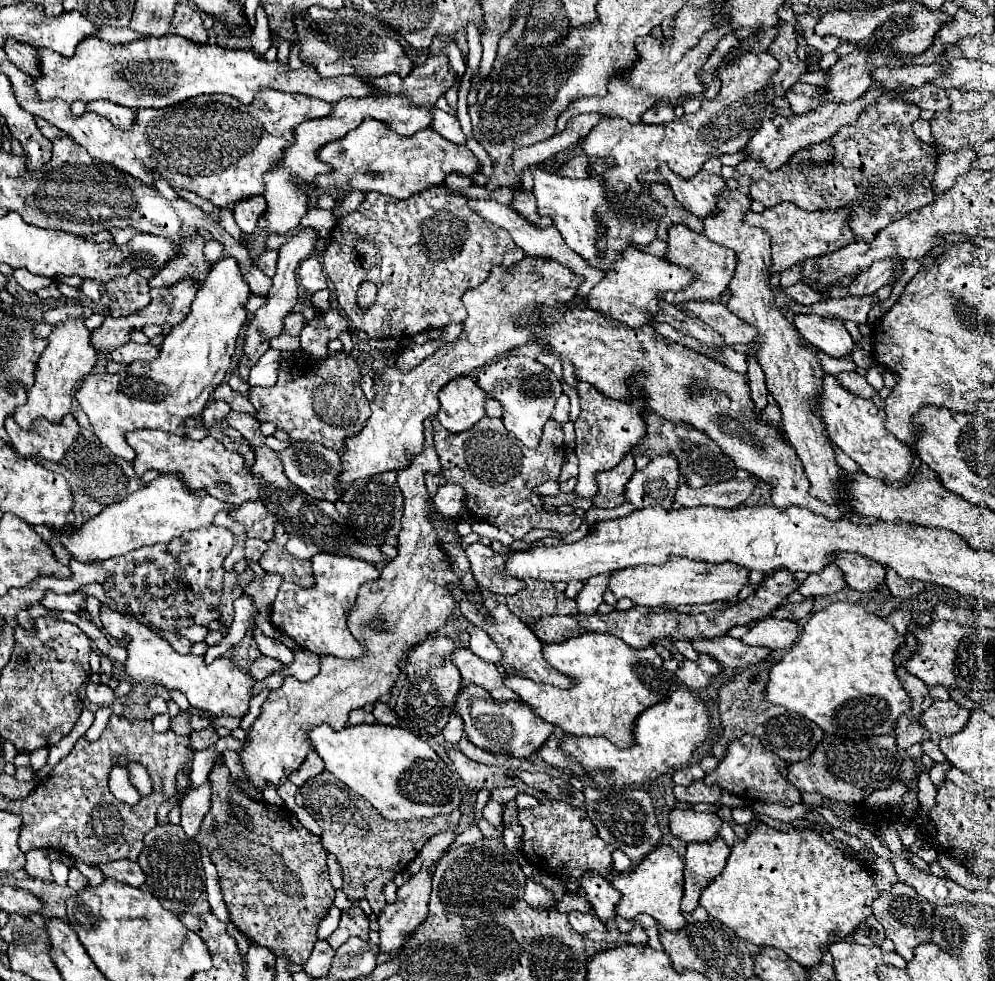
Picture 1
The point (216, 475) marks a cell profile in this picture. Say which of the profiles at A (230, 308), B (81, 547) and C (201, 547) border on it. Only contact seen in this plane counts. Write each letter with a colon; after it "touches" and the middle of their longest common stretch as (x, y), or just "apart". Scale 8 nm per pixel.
A: touches (149, 428)
B: touches (181, 478)
C: apart

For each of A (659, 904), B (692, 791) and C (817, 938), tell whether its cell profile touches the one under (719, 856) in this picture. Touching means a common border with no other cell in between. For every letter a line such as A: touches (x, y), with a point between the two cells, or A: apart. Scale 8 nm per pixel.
A: touches (682, 886)
B: apart
C: touches (715, 877)

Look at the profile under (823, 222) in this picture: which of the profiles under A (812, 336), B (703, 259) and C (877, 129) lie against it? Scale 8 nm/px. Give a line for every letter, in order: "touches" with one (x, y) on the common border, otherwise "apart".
A: apart
B: apart
C: touches (819, 209)

